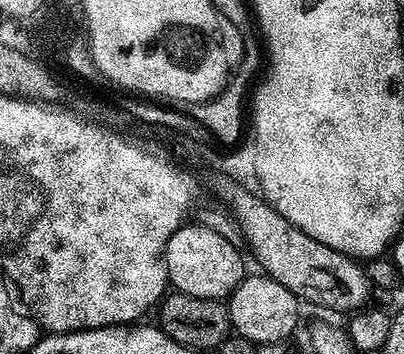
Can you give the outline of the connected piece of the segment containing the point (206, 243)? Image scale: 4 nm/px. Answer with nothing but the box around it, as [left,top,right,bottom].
[164,225,248,300]

